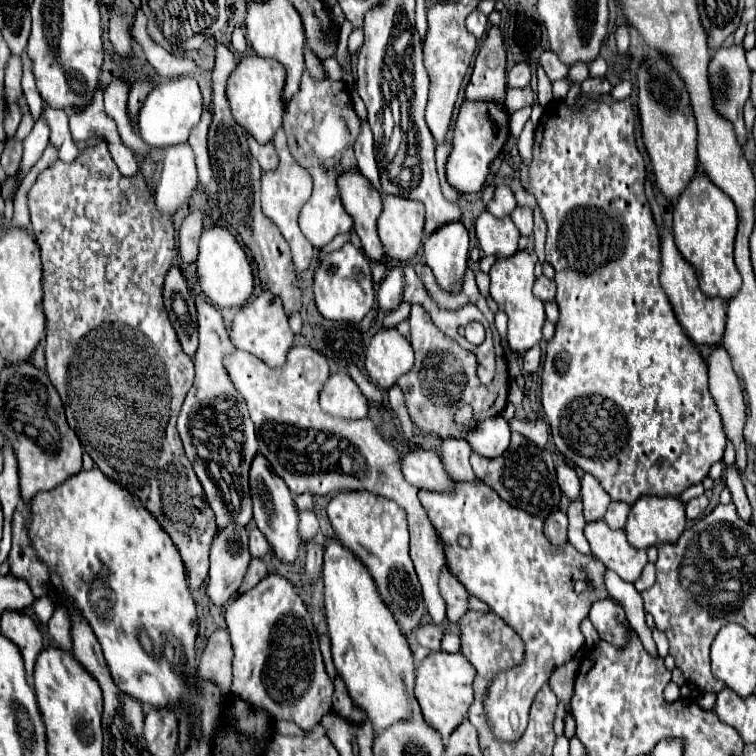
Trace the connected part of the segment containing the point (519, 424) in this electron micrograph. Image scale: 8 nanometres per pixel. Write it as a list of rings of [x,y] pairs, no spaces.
[[[511,418],[509,420],[511,430],[523,434],[525,438],[529,438],[533,444],[537,444],[539,448],[543,448],[547,444],[549,438],[549,426],[543,420],[519,420],[519,418]]]

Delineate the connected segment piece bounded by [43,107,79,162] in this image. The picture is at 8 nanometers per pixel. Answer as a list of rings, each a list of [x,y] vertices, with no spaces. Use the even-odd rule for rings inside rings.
[[[47,108],[43,112],[43,118],[49,124],[51,144],[58,149],[59,160],[63,162],[71,162],[73,158],[79,156],[79,148],[75,146],[71,134],[69,134],[69,126],[67,126],[67,114],[64,110]]]

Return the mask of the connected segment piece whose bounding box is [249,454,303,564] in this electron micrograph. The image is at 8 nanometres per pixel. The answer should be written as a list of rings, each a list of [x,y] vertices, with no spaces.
[[[261,454],[255,456],[255,460],[251,464],[249,482],[251,482],[251,498],[253,498],[253,520],[257,522],[257,528],[263,532],[263,536],[271,544],[275,556],[283,564],[293,564],[299,554],[299,548],[303,544],[303,538],[297,530],[299,516],[297,516],[297,508],[293,504],[293,496],[291,496],[287,484],[271,470],[269,462]]]

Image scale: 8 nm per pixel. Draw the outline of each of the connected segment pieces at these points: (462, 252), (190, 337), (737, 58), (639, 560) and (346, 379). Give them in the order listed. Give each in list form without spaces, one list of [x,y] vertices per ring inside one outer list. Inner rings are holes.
[[[449,222],[437,228],[423,246],[425,264],[433,270],[439,288],[459,292],[467,270],[469,234],[461,222]]]
[[[173,266],[165,278],[163,298],[183,352],[193,358],[197,350],[197,308],[191,298],[189,286],[177,266]]]
[[[733,44],[729,48],[719,48],[709,64],[709,80],[711,80],[711,88],[713,88],[715,106],[727,120],[733,122],[735,134],[737,134],[737,140],[741,146],[747,140],[745,124],[743,124],[743,104],[749,98],[749,76],[751,76],[751,68],[747,66],[747,60],[745,60],[745,48],[737,46],[737,44]]]
[[[597,520],[585,526],[585,538],[605,568],[617,572],[627,582],[635,582],[641,576],[647,552],[633,548],[627,542],[625,530],[611,530],[603,520]]]
[[[333,372],[321,388],[319,404],[325,412],[357,420],[367,416],[367,398],[347,372]]]

